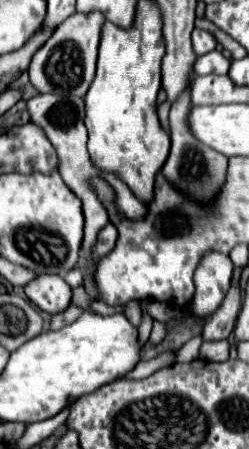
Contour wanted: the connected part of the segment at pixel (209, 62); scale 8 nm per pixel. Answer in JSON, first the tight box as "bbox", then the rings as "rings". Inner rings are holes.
{"bbox":[194,49,230,75],"rings":[[[214,49],[214,51],[210,51],[210,53],[202,55],[202,57],[198,57],[196,63],[194,63],[194,73],[196,75],[208,75],[208,73],[226,75],[228,69],[230,69],[230,61],[218,49]]]}

